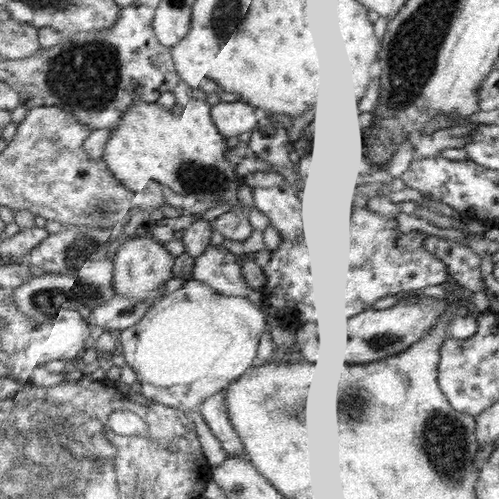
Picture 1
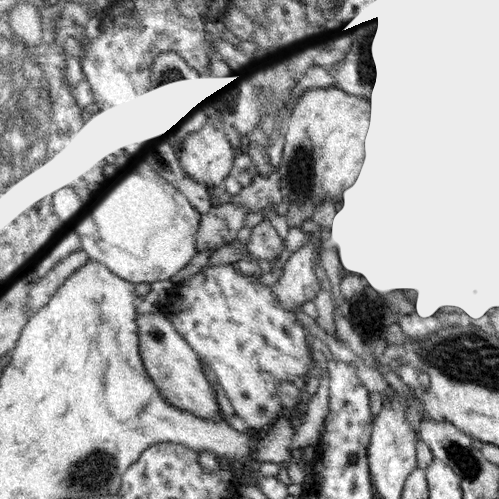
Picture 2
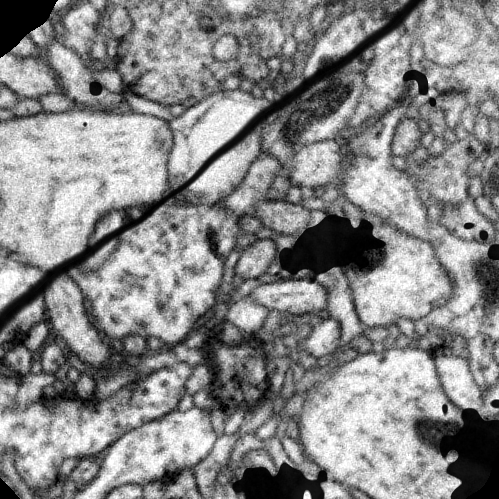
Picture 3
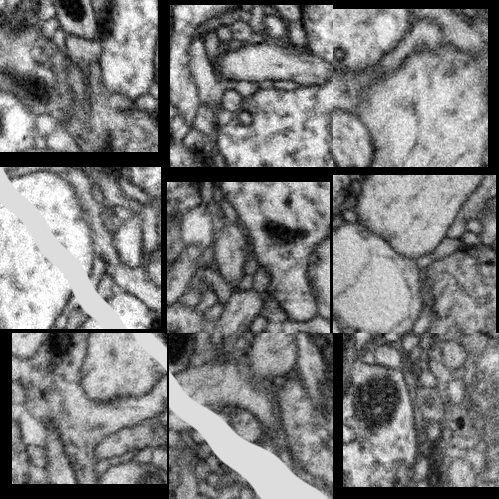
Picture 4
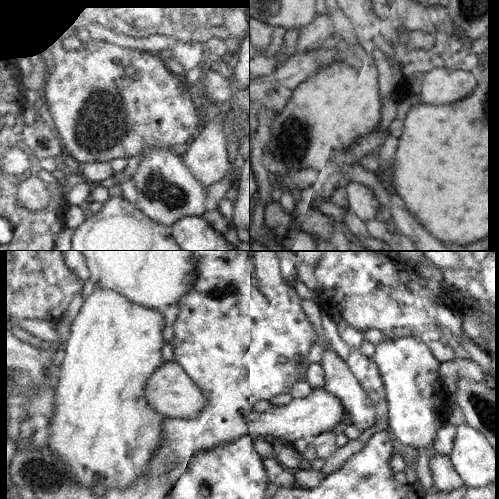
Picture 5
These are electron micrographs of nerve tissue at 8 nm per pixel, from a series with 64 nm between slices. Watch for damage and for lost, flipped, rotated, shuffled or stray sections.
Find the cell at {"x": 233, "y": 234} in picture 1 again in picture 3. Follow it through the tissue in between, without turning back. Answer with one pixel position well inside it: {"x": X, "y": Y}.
{"x": 257, "y": 257}

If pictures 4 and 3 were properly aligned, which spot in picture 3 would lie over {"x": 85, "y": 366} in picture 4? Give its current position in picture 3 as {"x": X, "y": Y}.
{"x": 440, "y": 306}

